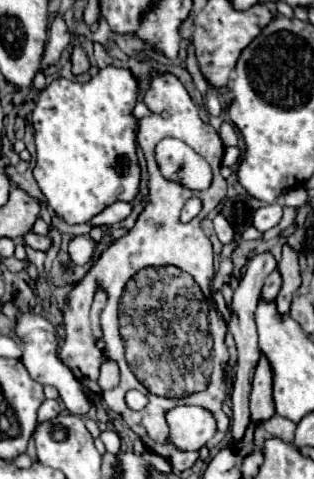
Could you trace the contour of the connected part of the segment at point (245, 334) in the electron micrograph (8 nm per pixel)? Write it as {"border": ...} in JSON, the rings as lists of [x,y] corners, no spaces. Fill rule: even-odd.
{"border":[[[263,253],[263,255],[253,255],[251,263],[247,265],[247,271],[239,283],[239,287],[233,293],[231,299],[231,307],[229,307],[229,331],[235,337],[237,343],[237,351],[239,351],[239,363],[237,363],[237,373],[235,373],[235,383],[233,383],[233,417],[231,417],[231,441],[237,443],[243,439],[245,431],[247,431],[247,423],[249,423],[249,393],[251,393],[251,381],[253,381],[253,373],[259,361],[259,347],[257,347],[257,327],[255,327],[255,307],[261,299],[261,287],[263,281],[269,273],[273,273],[277,267],[275,259],[271,257],[271,253]]]}

